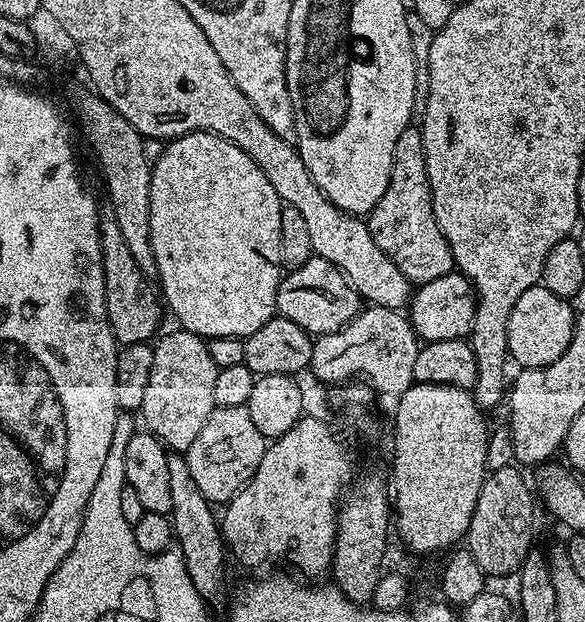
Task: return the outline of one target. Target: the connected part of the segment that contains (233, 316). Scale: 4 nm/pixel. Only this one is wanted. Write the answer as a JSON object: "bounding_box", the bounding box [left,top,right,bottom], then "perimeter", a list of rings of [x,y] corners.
{"bounding_box":[151,132,284,338],"perimeter":[[[189,132],[176,137],[163,147],[161,154],[153,161],[151,167],[151,230],[152,254],[156,254],[157,283],[160,285],[160,296],[165,307],[179,320],[181,327],[187,332],[194,332],[203,338],[216,336],[237,336],[245,338],[256,334],[264,322],[268,322],[276,314],[278,306],[278,288],[282,285],[284,269],[280,262],[280,214],[283,210],[282,200],[272,190],[272,182],[264,178],[264,170],[240,150],[232,142],[220,138],[211,132]]]}

